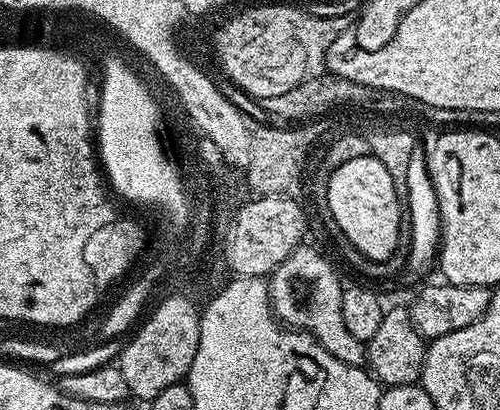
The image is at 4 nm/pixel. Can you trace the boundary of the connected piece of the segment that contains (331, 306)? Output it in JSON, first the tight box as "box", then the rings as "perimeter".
{"box":[267,244,365,366],"perimeter":[[[301,244],[275,270],[267,282],[267,296],[271,299],[271,313],[284,327],[302,330],[310,334],[329,356],[337,356],[350,366],[363,366],[365,362],[364,343],[352,336],[345,328],[341,317],[341,296],[344,283],[339,282],[335,270],[308,244]]]}

